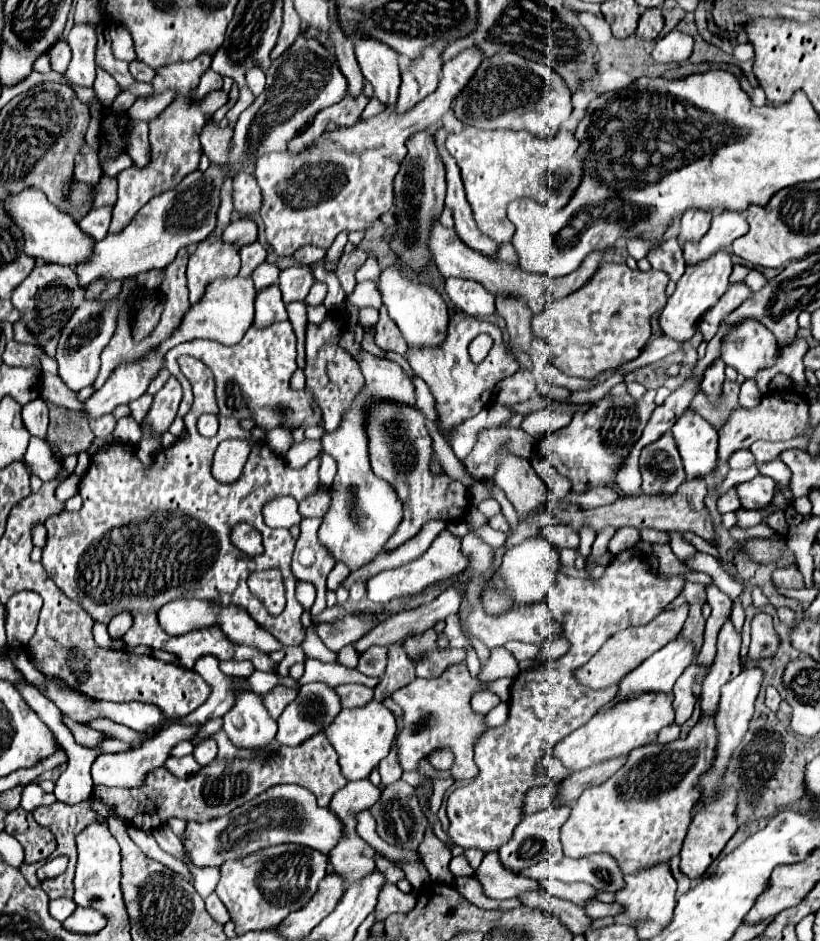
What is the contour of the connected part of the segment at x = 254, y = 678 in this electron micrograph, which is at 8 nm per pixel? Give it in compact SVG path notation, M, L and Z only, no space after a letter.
M255 670L251 677L246 679L249 688L258 695L264 695L277 685L298 688L298 683L293 677L282 678L277 673L265 673Z

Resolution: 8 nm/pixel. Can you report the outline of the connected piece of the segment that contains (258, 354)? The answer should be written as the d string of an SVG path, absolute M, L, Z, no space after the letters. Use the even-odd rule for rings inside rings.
M281 321L269 327L263 327L263 331L255 327L249 329L241 343L235 347L225 347L219 343L207 343L207 341L189 341L183 345L177 345L175 349L165 355L165 367L171 375L175 376L183 387L183 401L179 405L179 417L185 417L185 413L191 409L193 393L187 383L187 378L181 373L177 365L177 357L189 355L195 359L201 359L215 375L215 395L221 415L225 417L237 417L237 419L253 419L263 429L273 429L277 425L285 425L289 429L295 429L305 423L309 415L313 415L309 397L305 391L291 391L289 379L297 369L295 363L295 333L289 321Z

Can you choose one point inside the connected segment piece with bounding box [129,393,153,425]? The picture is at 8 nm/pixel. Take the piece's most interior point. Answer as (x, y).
(139, 407)

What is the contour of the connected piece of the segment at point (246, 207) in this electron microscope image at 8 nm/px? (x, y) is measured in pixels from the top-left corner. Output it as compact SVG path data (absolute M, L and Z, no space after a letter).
M239 173L233 179L233 209L243 215L249 215L259 211L259 205L261 205L261 193L255 177Z

